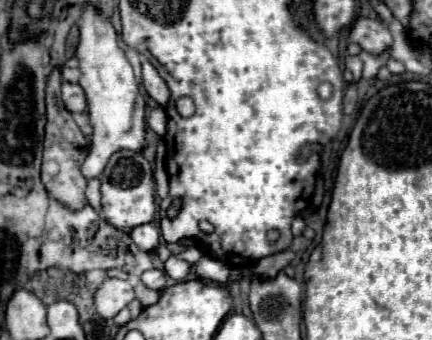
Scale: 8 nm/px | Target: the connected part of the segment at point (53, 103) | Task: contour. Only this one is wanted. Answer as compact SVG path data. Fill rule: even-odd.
M54 69L48 87L46 87L46 137L44 137L44 159L42 159L42 183L50 195L50 199L56 199L58 203L70 207L72 211L78 211L78 207L86 205L84 189L86 189L86 179L80 173L80 167L86 159L86 145L88 139L86 135L78 129L78 125L72 119L72 113L64 107L60 99L60 83L62 75L60 69Z

